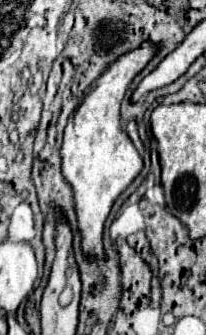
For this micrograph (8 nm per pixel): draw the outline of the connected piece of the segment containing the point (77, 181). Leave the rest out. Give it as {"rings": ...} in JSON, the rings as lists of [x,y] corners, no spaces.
{"rings":[[[143,43],[139,49],[121,55],[115,63],[111,63],[111,67],[87,89],[83,103],[73,115],[73,121],[69,117],[65,127],[65,137],[61,145],[61,173],[73,189],[81,247],[89,261],[107,259],[103,249],[105,219],[115,199],[131,185],[131,181],[143,169],[143,161],[135,145],[121,129],[119,107],[133,77],[149,63],[153,55],[155,55],[155,45]]]}

